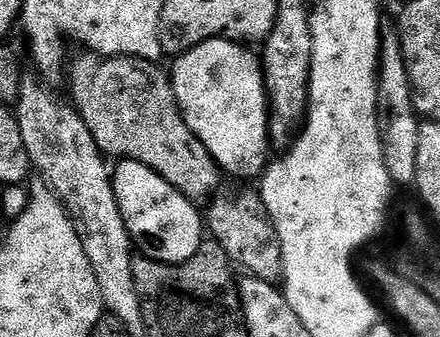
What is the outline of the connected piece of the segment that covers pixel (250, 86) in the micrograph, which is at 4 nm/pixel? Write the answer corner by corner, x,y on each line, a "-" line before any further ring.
207,40
203,44
198,44
196,48
190,48
188,52
182,53
178,57
179,60
175,64
175,69
170,69
171,85
175,91
175,101
179,103
179,112
185,118
185,122
189,126
189,130
193,130
193,134
197,134
197,138
205,146
205,150
209,150
209,154
215,159
216,164
224,173
227,172
231,176
236,176
239,180
251,180
262,177
265,169
268,167
267,160
267,144
269,145
269,97
267,95
267,86
263,83
263,66
258,55
255,56
251,52
250,47
244,46
242,43
234,40

